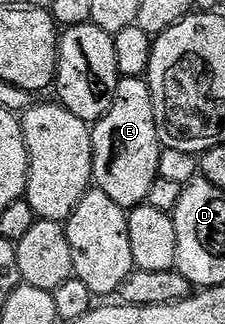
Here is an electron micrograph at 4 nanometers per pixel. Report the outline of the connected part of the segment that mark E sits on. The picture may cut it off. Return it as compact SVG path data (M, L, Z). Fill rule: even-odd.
M143 77L119 79L112 110L92 128L92 150L94 151L93 183L116 206L124 209L137 208L139 204L150 204L156 210L173 214L180 202L183 184L158 178L158 163L163 147L158 143L158 127L154 121L154 95Z

